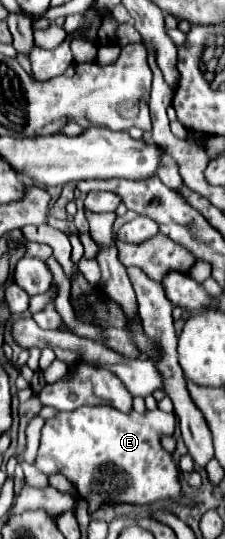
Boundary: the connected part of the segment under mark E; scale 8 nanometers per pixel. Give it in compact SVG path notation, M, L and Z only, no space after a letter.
M83 406L73 412L57 412L41 430L41 446L33 466L45 476L61 472L87 502L89 514L103 504L179 502L183 498L179 466L161 448L161 436L171 436L173 428L175 414L161 410L123 414L111 406Z

